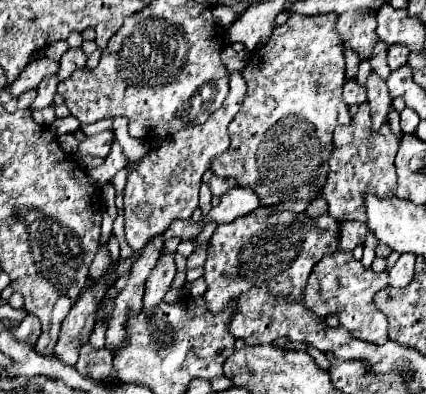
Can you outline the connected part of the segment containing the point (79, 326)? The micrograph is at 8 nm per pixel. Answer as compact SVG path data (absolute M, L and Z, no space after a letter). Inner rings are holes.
M98 289L98 293L82 293L74 307L70 309L68 317L62 321L58 343L56 343L56 357L62 359L66 365L76 365L82 345L88 341L94 323L90 317L94 317L94 305L102 301L106 295L106 289Z

